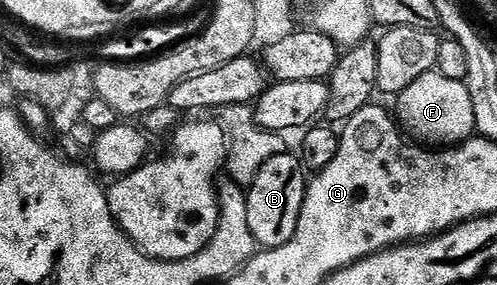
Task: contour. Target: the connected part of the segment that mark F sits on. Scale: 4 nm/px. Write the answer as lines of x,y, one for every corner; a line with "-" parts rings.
433,70
417,76
414,82
410,82
410,86
406,87
395,97
394,102
396,102
396,112
394,111
395,119
402,125
403,131
413,141
419,142
421,145
455,146
463,144
465,140
473,139
476,130
474,105
470,102
470,90
466,90
463,80
442,78
440,72

